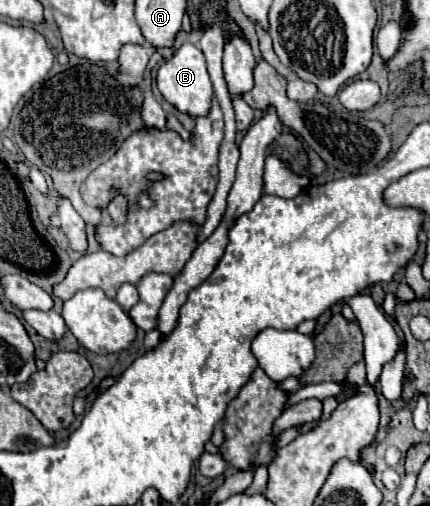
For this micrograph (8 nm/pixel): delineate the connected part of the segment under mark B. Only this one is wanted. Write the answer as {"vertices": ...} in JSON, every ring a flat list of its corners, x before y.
{"vertices":[[190,42,182,44,178,48,178,52,166,64,162,64,158,68,156,82,158,82,158,88,164,96,164,100,170,102,172,106,176,106,178,112,194,116,194,118,206,116,210,112,214,90,212,90,212,82,210,82,210,76,208,76,208,70,206,70,204,54,194,44,190,44]]}

